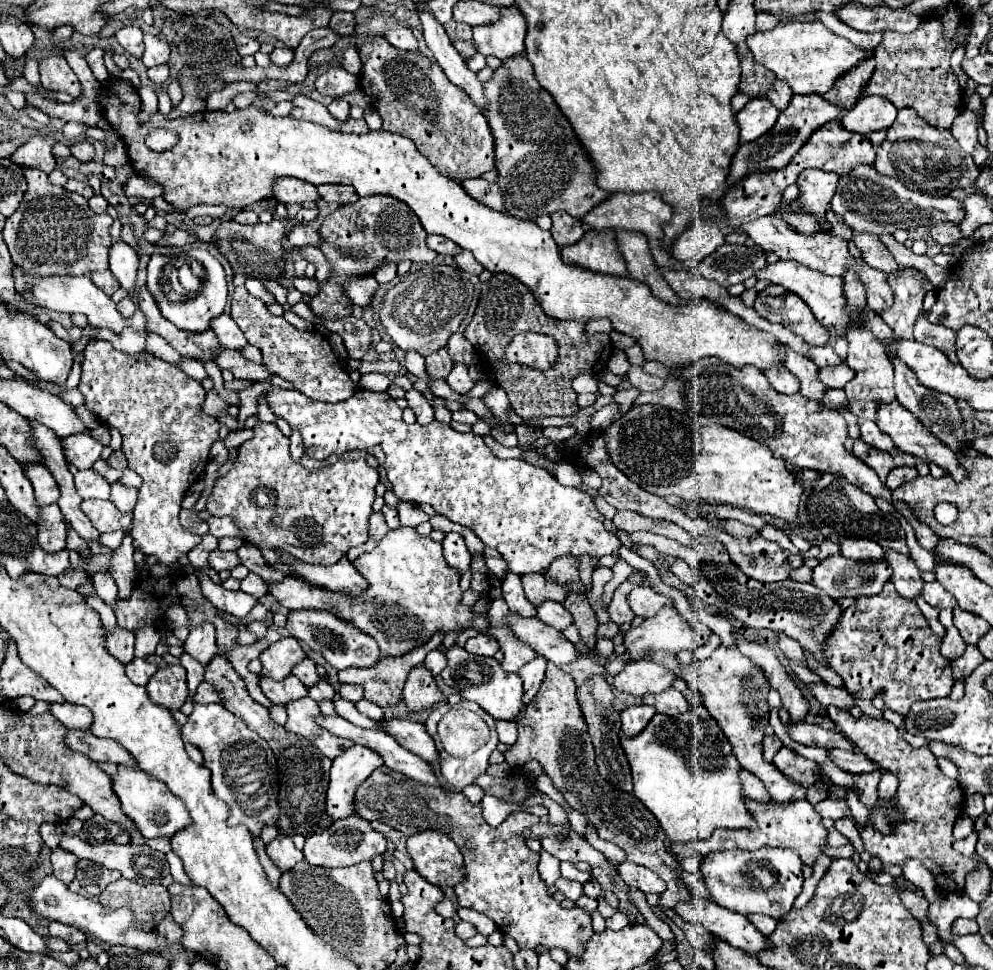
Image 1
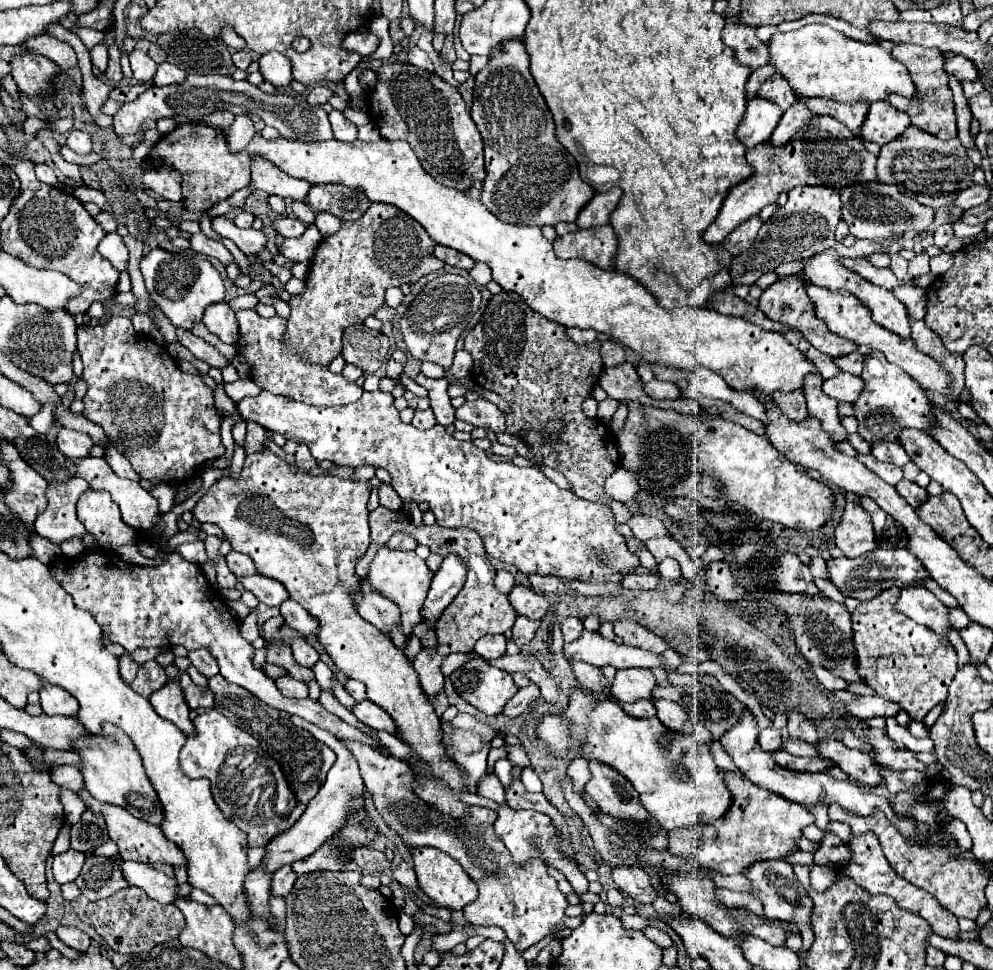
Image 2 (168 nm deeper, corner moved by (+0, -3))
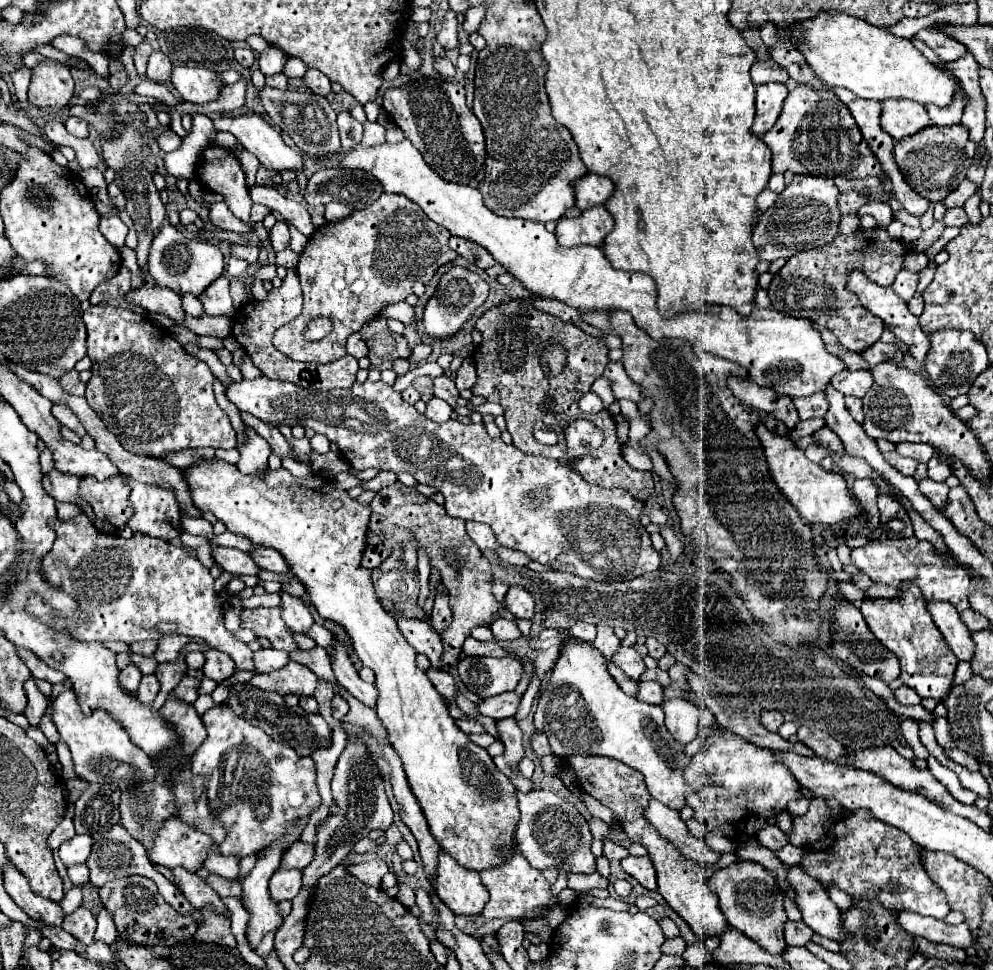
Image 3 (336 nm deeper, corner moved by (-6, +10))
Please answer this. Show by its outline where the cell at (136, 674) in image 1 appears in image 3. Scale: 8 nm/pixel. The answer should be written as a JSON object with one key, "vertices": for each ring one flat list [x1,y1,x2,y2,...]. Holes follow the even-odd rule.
{"vertices":[[155,674,143,676,141,684,139,684,139,690,137,690,139,700,145,702,145,704,151,704,155,700,157,692,159,692,159,680,157,680,157,676]]}

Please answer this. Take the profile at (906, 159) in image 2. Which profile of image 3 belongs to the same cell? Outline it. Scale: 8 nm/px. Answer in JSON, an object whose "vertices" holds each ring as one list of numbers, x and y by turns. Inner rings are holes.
{"vertices":[[933,124,931,128,923,128,923,132,917,132,915,136,905,136,903,140,895,142,893,156,899,170,903,172,903,178,917,194,925,196,931,202,941,202,967,176,967,170,971,166,971,158,965,154,967,140,969,132,963,124,955,126]]}

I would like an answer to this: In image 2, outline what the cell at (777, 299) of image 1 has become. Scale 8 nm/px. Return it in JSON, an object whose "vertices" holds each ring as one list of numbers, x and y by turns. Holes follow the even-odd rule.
{"vertices":[[787,275,787,277,781,277,779,281,775,281,769,289,763,291,763,295,759,297,759,309,773,321,779,321,783,325,789,325,789,327,795,327,799,329,805,339,815,347,815,349,821,349,823,353,831,355,831,357,843,357,843,355,849,355,851,351,857,349,857,345,853,341,847,341,845,337,839,337,835,333,829,333,829,327,825,325,825,321,821,321,817,315,815,315,815,305,811,303,809,295,807,295,807,283,809,279,805,275]]}

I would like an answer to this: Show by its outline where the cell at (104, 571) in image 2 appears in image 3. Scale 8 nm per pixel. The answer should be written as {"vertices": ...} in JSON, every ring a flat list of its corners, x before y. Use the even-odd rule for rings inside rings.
{"vertices":[[85,514,69,522,53,520,51,526,55,528,57,538,53,548,43,556,41,570,51,584,61,586,67,594,71,594,81,604,81,608,89,614,89,620,79,622,77,626,71,626,63,620,51,622,53,610,39,596,31,596,27,604,27,610,33,616,39,616,43,622,53,624,57,630,67,628,75,638,87,640,87,642,121,640,125,644,131,644,137,640,159,640,161,636,167,636,167,634,185,634,191,638,201,638,205,640,207,646,229,654,235,662,237,672,249,670,257,674,257,668,253,662,253,650,249,648,249,644,241,642,233,632,225,628,223,602,221,602,221,596,213,588,215,578,209,574,209,568,205,568,199,562,199,558,191,556,183,546,173,546,165,540,149,538,143,534,135,534,131,540,125,540,117,534,99,532]]}

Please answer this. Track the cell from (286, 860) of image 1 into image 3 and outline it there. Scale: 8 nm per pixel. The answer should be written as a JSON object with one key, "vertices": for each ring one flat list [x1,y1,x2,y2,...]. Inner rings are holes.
{"vertices":[[279,868,269,882,269,892,271,896,279,900,293,900,299,894,303,882,303,874,297,868]]}

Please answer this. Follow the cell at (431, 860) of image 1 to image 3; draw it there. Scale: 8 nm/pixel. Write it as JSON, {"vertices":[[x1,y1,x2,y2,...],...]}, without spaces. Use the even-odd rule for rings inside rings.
{"vertices":[[439,852,433,886,441,902,455,914,481,914,485,902,489,900,489,892,483,888,479,872,463,868,457,860,447,856,447,852]]}

